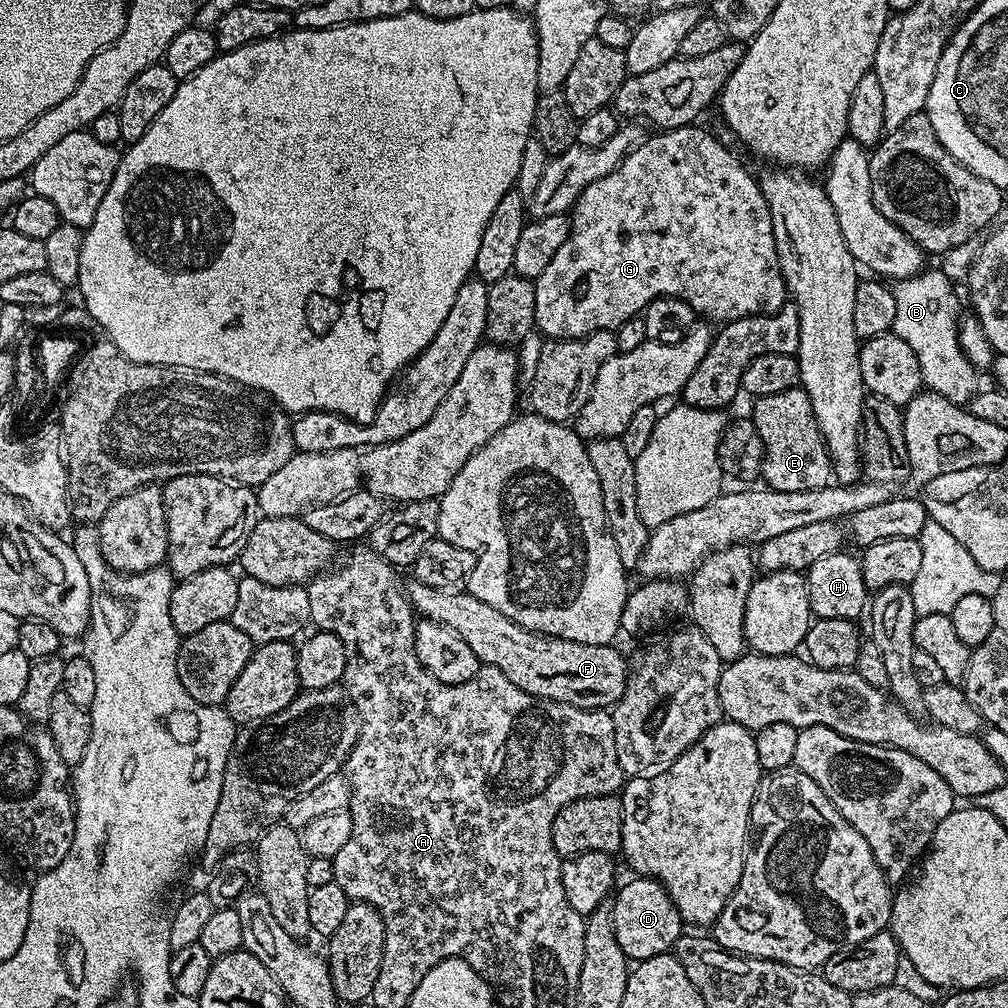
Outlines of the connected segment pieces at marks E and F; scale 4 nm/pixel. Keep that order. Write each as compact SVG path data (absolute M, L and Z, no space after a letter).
M797 386L790 390L782 390L782 394L761 396L750 412L750 419L762 438L764 447L764 470L762 480L765 485L774 490L814 490L827 488L833 479L832 458L824 444L824 435L820 433L818 422L814 418L814 406L810 406L810 398L804 393L803 387Z
M412 582L412 585L410 583L407 585L406 591L413 609L423 619L450 626L466 641L466 646L474 650L481 665L502 670L502 674L506 674L506 678L510 678L510 682L514 682L518 690L526 690L526 694L537 696L539 700L553 700L579 708L608 710L620 701L626 690L630 664L624 661L623 654L612 644L579 644L566 638L554 638L544 636L540 632L531 632L506 618L506 614L494 610L494 606L486 606L486 602L474 598L466 590L445 590Z

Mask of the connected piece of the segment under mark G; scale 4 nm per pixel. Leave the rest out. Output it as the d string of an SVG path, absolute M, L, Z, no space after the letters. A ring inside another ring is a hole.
M700 126L669 128L657 131L657 136L649 135L614 171L606 174L606 178L590 182L590 186L582 190L582 194L570 209L570 227L566 242L562 242L558 254L550 258L550 266L546 266L546 270L542 270L542 274L534 282L536 328L542 337L550 340L573 340L595 332L613 331L620 328L622 322L641 315L645 306L659 296L682 298L696 313L704 315L705 312L709 321L720 320L719 322L741 320L744 316L769 316L771 312L777 312L789 299L790 293L784 285L784 275L778 262L772 215L760 189L759 179L744 169L743 162L718 137L711 136L704 128L696 127Z

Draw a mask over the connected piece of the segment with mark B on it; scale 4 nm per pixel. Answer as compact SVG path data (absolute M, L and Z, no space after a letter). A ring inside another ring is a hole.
M921 270L891 285L894 294L892 331L910 345L910 350L914 350L914 358L918 358L918 366L922 370L923 387L927 391L942 394L942 398L950 402L964 406L975 398L978 391L978 369L968 361L960 345L960 300L952 289L955 288L953 281L948 280L944 272L928 271Z

